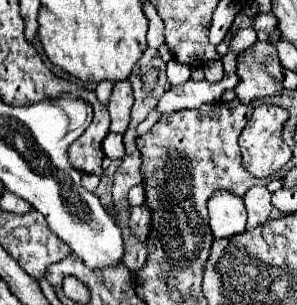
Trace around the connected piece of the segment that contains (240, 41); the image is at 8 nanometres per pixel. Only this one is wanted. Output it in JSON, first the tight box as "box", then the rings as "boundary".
{"box":[230,27,258,51],"boundary":[[[242,27],[240,31],[238,31],[238,35],[232,39],[232,43],[230,43],[230,49],[232,51],[240,51],[240,49],[248,49],[254,41],[256,41],[258,37],[256,37],[256,31],[254,31],[254,27]]]}

